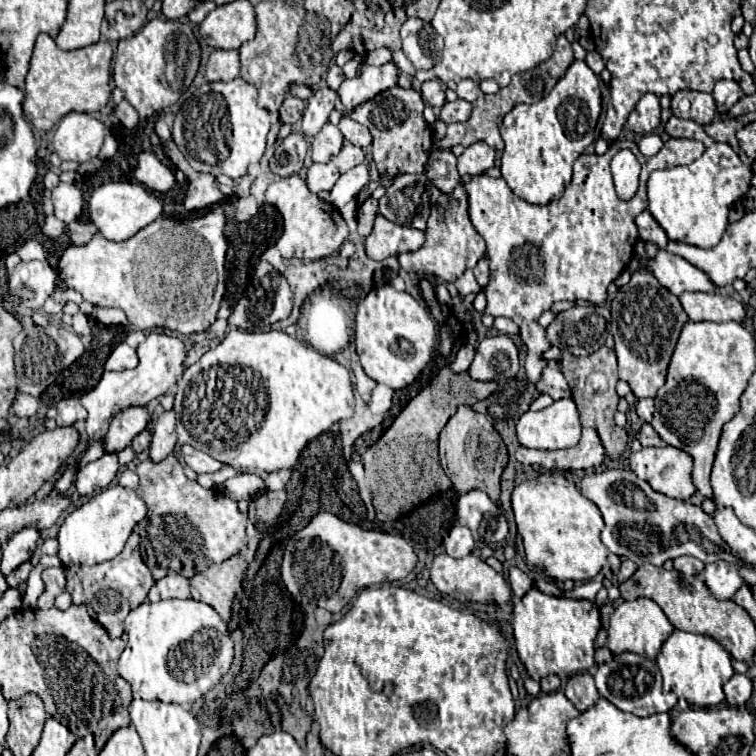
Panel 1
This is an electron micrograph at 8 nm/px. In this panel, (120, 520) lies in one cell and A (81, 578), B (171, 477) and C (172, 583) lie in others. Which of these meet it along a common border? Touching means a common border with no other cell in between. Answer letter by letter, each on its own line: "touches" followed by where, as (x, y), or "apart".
A: touches (105, 560)
B: touches (142, 500)
C: apart

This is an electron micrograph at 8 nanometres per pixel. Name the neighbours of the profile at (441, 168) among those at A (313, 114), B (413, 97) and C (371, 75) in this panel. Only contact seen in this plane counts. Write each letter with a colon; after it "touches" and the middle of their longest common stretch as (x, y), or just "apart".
A: apart
B: touches (427, 158)
C: apart

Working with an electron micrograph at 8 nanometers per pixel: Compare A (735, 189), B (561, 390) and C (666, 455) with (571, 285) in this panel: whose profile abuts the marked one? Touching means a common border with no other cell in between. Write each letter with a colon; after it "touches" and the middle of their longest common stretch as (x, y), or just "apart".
A: touches (674, 166)
B: touches (541, 372)
C: apart

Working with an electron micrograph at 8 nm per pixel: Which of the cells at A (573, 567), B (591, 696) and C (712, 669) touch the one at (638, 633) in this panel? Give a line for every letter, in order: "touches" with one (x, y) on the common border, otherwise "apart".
A: apart
B: apart
C: touches (662, 644)

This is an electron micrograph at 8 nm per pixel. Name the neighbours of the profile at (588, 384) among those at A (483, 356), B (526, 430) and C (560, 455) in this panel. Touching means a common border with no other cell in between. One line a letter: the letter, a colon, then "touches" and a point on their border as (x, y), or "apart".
A: apart
B: touches (578, 412)
C: touches (599, 439)

